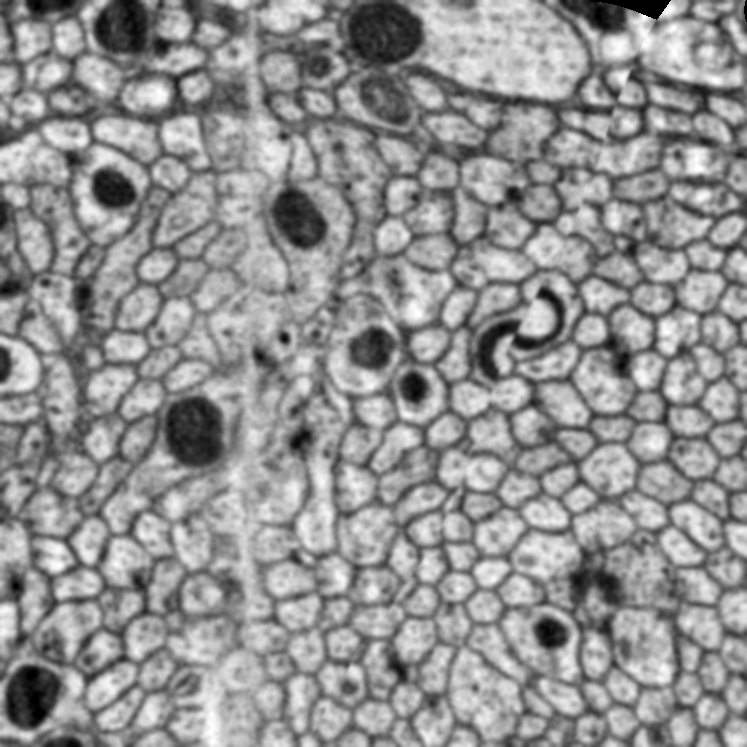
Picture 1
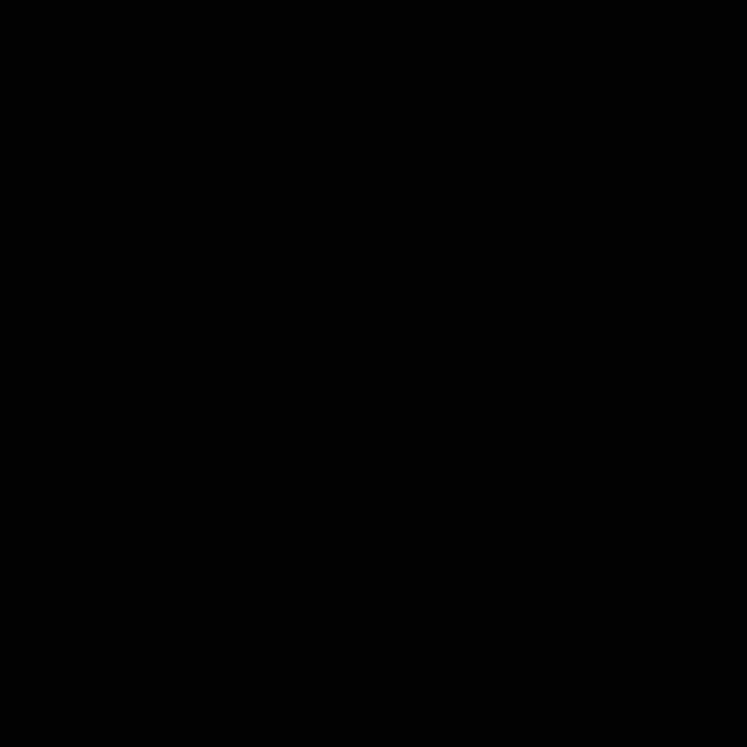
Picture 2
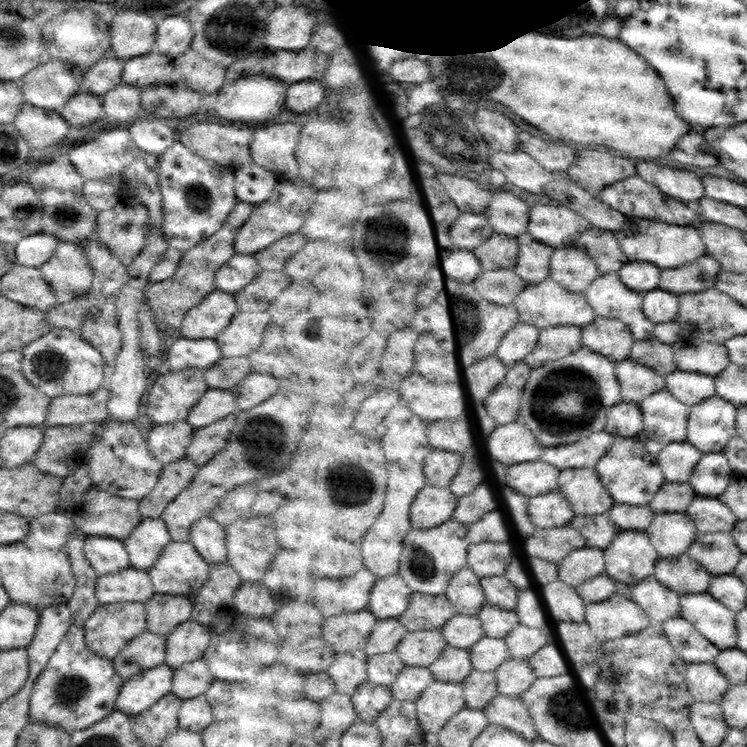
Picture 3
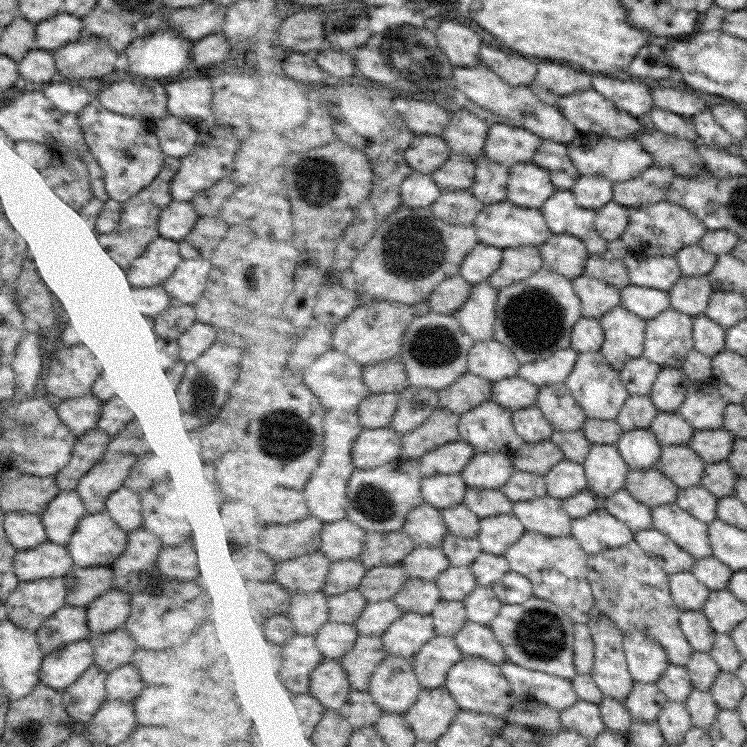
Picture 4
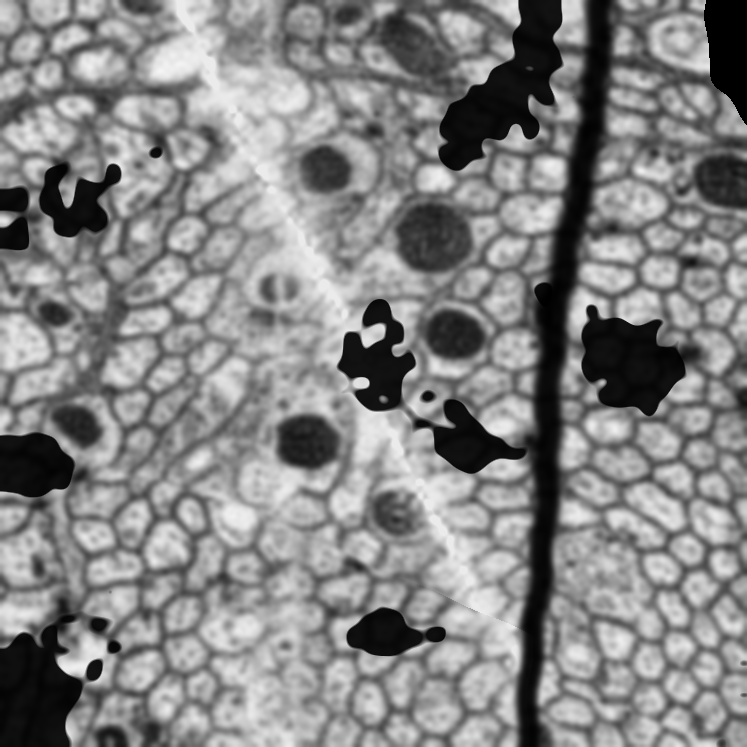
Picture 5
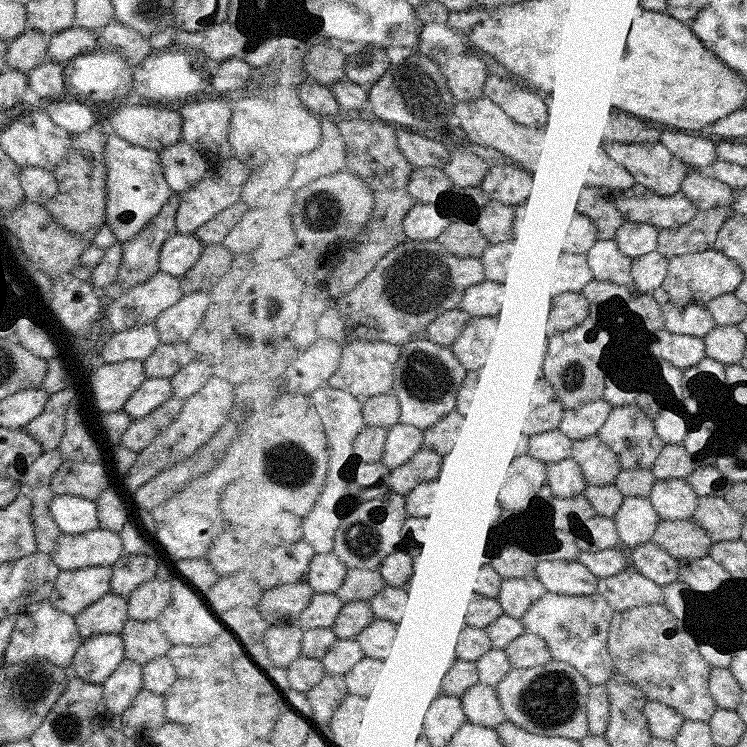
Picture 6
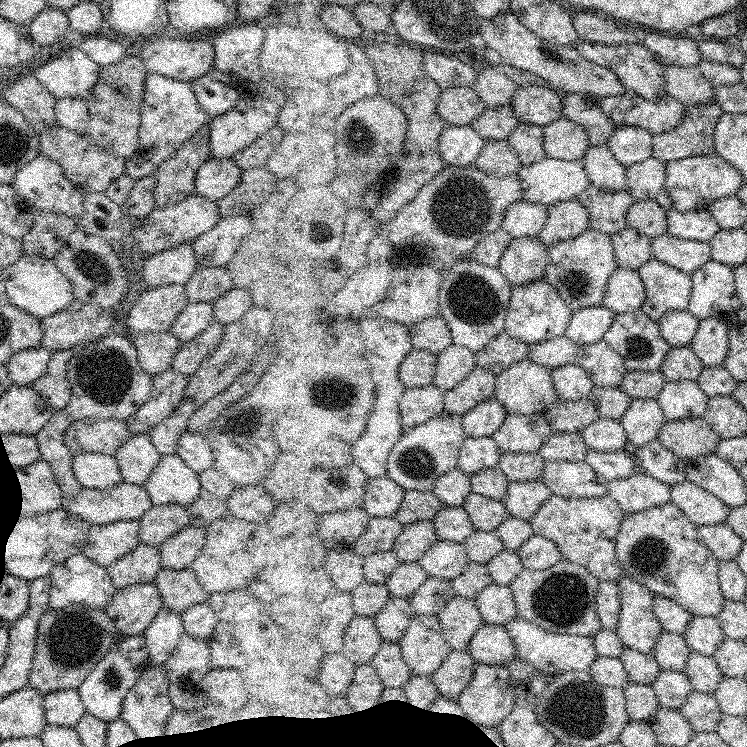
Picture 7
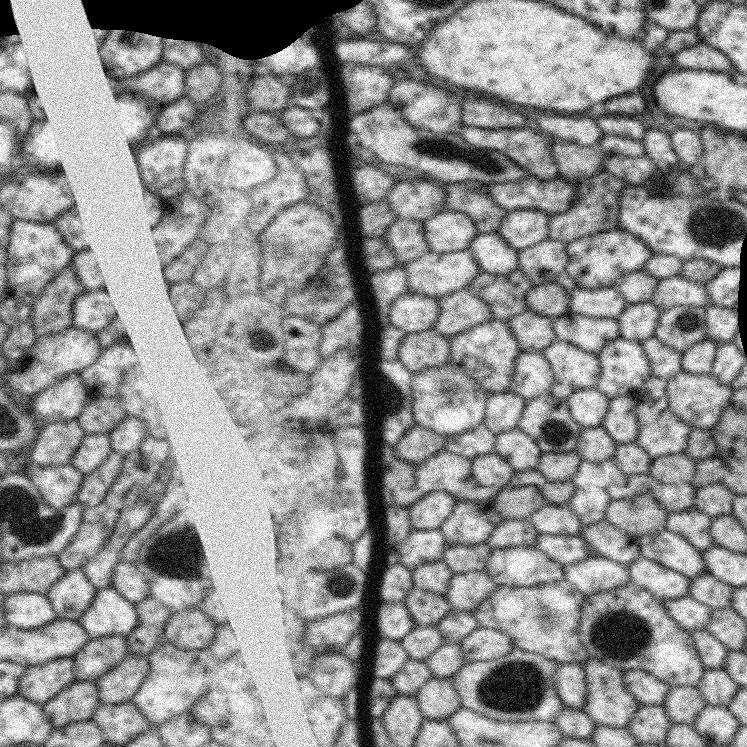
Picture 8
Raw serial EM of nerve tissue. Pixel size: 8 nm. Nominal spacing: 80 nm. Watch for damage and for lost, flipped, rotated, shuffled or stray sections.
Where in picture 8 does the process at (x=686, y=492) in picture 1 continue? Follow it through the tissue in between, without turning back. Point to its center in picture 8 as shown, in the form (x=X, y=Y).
(x=641, y=516)

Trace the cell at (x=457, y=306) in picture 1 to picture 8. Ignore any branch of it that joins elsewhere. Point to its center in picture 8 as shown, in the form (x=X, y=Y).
(x=416, y=312)

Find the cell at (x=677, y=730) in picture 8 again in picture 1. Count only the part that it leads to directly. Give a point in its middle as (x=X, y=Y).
(x=685, y=726)

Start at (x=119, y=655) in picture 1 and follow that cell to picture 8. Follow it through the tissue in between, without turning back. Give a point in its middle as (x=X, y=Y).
(x=76, y=703)

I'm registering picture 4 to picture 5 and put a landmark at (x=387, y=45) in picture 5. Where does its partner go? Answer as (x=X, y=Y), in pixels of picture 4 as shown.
(x=386, y=52)

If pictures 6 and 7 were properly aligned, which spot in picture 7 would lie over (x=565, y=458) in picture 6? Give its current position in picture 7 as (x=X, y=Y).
(x=568, y=364)

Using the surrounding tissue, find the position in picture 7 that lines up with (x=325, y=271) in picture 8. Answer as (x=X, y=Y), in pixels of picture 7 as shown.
(x=393, y=164)

